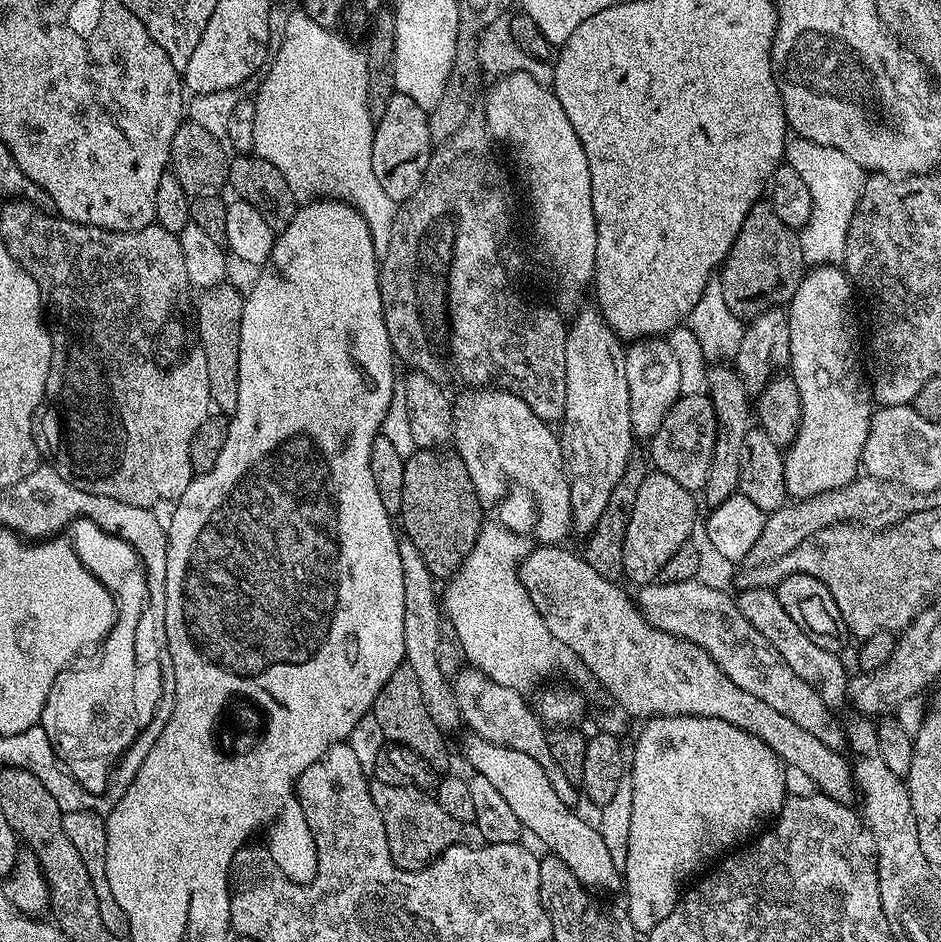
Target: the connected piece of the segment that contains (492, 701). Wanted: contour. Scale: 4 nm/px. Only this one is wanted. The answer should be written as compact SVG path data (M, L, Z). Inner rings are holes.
M465 666L457 676L453 675L451 681L452 693L460 711L461 721L466 726L468 724L468 730L471 733L486 738L486 742L494 742L498 746L506 746L510 750L522 750L522 754L530 754L530 758L534 758L534 762L538 762L544 767L554 786L554 794L558 794L558 798L562 798L562 802L566 802L569 806L576 806L579 800L581 802L582 796L577 785L572 784L570 778L566 778L566 774L562 774L562 770L554 762L554 754L550 754L545 725L541 723L533 709L533 713L528 709L527 702L520 697L523 695L517 689L502 686L491 680L479 668L471 666Z

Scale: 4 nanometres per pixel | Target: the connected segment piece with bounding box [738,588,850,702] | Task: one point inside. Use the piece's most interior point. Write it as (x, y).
(817, 666)

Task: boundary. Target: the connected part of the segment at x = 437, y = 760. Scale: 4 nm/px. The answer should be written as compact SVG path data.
M408 663L398 665L394 674L386 678L386 686L378 690L371 713L378 718L386 741L414 750L414 754L422 757L438 774L447 773L451 769L448 767L452 764L452 756L448 753L447 742L444 741L447 740L445 733L438 726L434 726L434 718L430 718L430 710L426 710L422 689L418 686L418 677Z

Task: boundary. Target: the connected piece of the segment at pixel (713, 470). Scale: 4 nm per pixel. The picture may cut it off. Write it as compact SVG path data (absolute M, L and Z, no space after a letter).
M716 362L707 369L706 395L713 403L716 415L716 437L713 457L710 458L710 470L707 471L702 489L702 500L704 496L708 506L715 506L726 502L726 498L737 495L740 491L740 462L746 434L754 424L754 408L750 403L748 387L736 373L735 367L728 362Z

